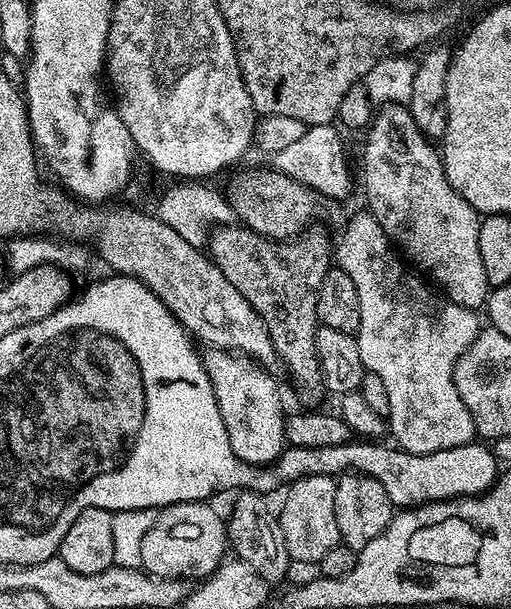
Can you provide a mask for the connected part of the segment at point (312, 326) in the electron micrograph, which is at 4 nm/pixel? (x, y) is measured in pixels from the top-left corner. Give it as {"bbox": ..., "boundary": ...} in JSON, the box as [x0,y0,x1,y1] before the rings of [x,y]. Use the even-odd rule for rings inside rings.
{"bbox":[207,225,331,405],"boundary":[[[244,225],[218,226],[208,237],[207,254],[213,264],[247,297],[247,301],[259,313],[263,325],[267,325],[267,333],[271,337],[271,343],[275,345],[275,351],[280,366],[289,370],[295,386],[301,390],[302,404],[317,405],[321,395],[326,394],[325,383],[321,379],[321,366],[319,365],[319,353],[315,349],[315,337],[319,322],[316,313],[316,299],[319,297],[319,289],[323,279],[331,268],[331,239],[324,235],[326,232],[313,231],[321,229],[309,229],[300,237],[288,241],[280,239],[268,239],[259,233],[255,233],[250,227]]]}

